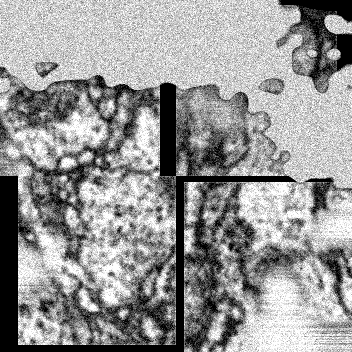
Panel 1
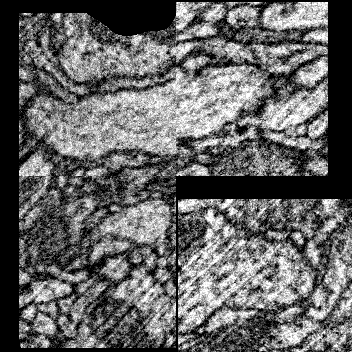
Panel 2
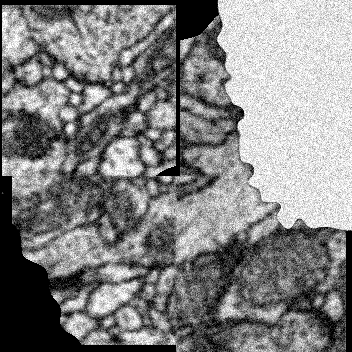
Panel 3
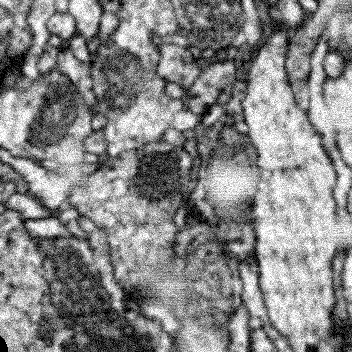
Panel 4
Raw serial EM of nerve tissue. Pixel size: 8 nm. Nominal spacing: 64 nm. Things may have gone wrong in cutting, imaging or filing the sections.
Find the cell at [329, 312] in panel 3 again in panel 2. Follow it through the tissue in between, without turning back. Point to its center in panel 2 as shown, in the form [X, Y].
[313, 253]

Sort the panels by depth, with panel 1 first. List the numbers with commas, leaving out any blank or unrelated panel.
1, 2, 3, 4

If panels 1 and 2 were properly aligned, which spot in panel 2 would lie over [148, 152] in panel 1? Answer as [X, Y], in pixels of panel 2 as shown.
[149, 214]

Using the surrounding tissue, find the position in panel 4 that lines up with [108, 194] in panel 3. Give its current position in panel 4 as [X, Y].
[190, 53]

